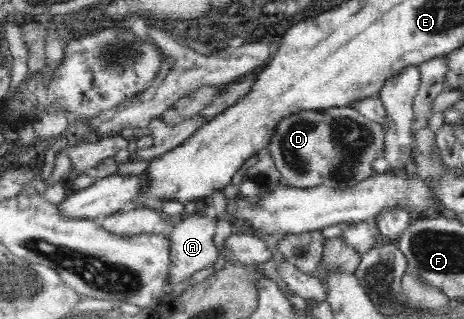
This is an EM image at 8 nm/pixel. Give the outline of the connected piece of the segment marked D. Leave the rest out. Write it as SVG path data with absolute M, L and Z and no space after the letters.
M351 106L301 110L277 124L267 148L289 186L346 190L374 173L373 162L384 156L384 136L379 123L367 119Z

